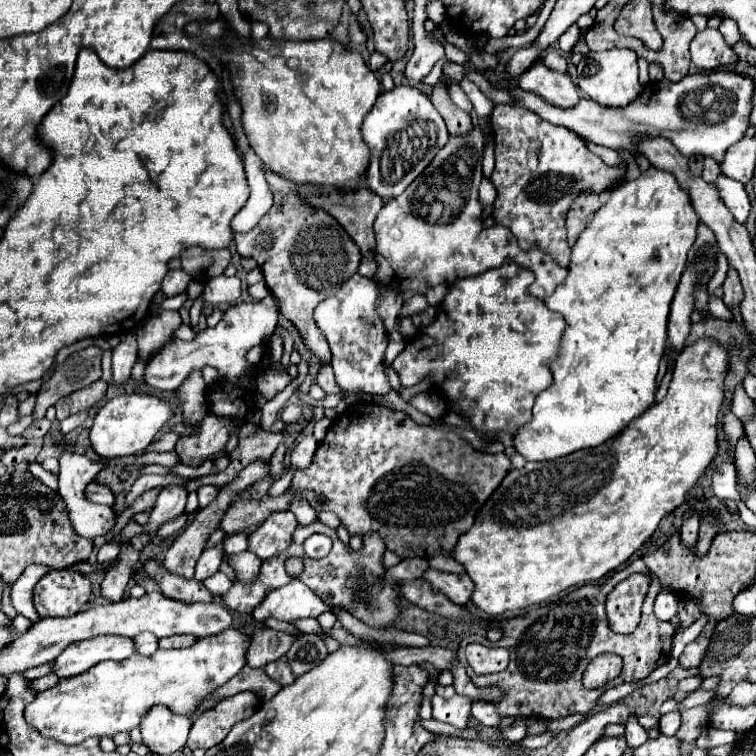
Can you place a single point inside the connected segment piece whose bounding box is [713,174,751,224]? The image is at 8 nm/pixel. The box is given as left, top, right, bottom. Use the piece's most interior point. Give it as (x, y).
(733, 194)

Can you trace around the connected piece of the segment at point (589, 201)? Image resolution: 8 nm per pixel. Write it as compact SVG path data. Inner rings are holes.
M583 192L571 206L571 210L567 212L567 242L569 246L575 244L577 236L587 228L587 222L591 220L593 212L601 206L599 196L591 194L591 192Z

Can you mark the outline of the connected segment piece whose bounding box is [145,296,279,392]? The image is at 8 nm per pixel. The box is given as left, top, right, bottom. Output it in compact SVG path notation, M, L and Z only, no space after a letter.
M267 296L261 302L241 302L229 306L229 310L223 314L221 322L215 328L207 328L205 332L199 332L197 338L190 342L173 340L169 346L159 350L145 368L145 382L155 390L177 390L179 384L185 380L185 376L195 370L203 368L205 364L219 370L221 378L227 378L231 382L243 378L253 368L245 360L245 354L251 346L263 344L277 326L277 302L273 296Z

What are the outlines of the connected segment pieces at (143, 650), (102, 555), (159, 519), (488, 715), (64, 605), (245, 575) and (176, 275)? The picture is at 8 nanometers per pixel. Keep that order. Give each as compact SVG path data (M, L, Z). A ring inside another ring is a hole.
M143 632L133 638L137 644L137 652L143 656L151 656L157 650L157 638L151 632Z
M107 542L107 544L103 544L103 546L99 548L99 552L97 552L97 562L103 564L103 562L107 562L107 560L117 558L117 554L119 554L119 544Z
M165 486L157 498L155 508L151 510L145 532L155 534L165 522L179 518L185 512L185 500L187 492L181 486Z
M474 702L470 714L485 726L499 726L499 722L501 722L501 716L495 712L493 704L489 704L489 702Z
M69 568L51 570L37 586L33 604L41 618L47 616L73 616L91 596L91 582L87 576Z
M249 550L239 552L239 554L227 554L227 552L223 552L223 560L233 568L235 578L241 584L253 584L255 576L259 576L261 560L253 552L249 552Z
M169 270L167 276L163 278L161 290L165 296L177 296L185 292L189 282L191 282L191 276L187 276L183 270Z

